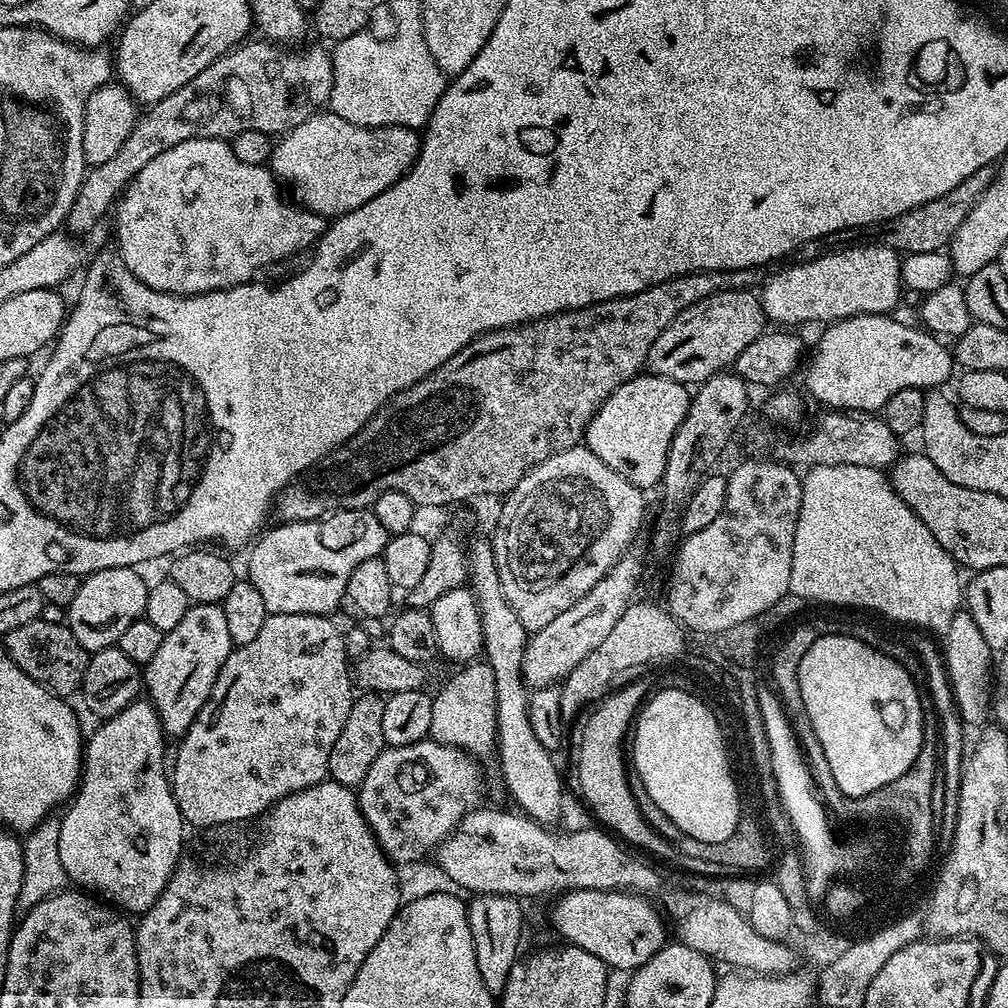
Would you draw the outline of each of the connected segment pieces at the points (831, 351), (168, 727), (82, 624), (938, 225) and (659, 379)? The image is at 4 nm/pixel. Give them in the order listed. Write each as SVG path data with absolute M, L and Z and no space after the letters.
M890 314L883 316L851 316L845 320L838 320L827 325L828 328L820 336L816 349L811 349L810 359L807 361L808 373L804 376L804 388L828 410L843 410L846 412L879 413L886 406L886 402L898 390L918 388L921 390L936 390L948 379L951 381L954 369L954 352L948 348L943 339L937 338L923 327L902 326L894 322Z
M192 604L186 610L186 618L174 630L164 633L158 654L143 665L142 684L147 699L156 708L165 737L179 738L192 725L198 710L210 698L214 682L233 647L220 604Z
M136 568L98 570L81 579L74 602L66 609L68 629L89 654L111 648L122 638L130 622L141 619L146 610L149 585L139 576Z
M993 165L983 167L970 174L970 177L964 178L954 190L948 191L941 198L932 199L920 207L915 207L914 210L907 211L906 214L899 215L896 219L885 221L880 230L880 242L905 255L943 251L951 243L958 226L965 221L966 214L977 203L985 189L992 184L994 177L996 168Z
M641 374L618 386L588 424L586 447L610 470L622 474L641 490L661 483L666 470L670 442L688 413L690 392L685 385L665 376Z

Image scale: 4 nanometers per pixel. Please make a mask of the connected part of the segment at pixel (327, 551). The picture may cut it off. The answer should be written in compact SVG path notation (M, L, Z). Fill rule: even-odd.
M367 508L342 510L321 516L319 520L277 525L277 528L269 527L247 553L247 579L262 594L269 614L332 614L340 603L345 603L354 566L366 562L366 558L380 556L390 539L382 522Z

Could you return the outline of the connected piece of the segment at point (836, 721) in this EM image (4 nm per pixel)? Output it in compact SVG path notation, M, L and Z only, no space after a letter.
M817 635L814 646L806 650L802 666L798 666L797 681L804 683L804 700L808 700L808 712L812 712L812 724L824 740L826 760L832 760L832 772L836 772L837 791L857 790L866 796L883 783L883 779L910 770L912 756L920 744L923 712L920 709L918 690L912 692L903 667L896 668L893 660L884 660L877 652L868 652L864 644L856 644L855 638L838 638L834 635Z

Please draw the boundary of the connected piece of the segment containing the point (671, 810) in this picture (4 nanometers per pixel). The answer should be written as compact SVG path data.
M695 691L664 692L664 696L656 696L652 708L644 712L644 720L640 720L640 736L636 736L636 764L640 764L640 772L644 772L648 792L656 796L658 807L668 812L680 828L688 828L692 838L699 843L724 842L728 832L734 832L732 824L736 824L736 796L733 796L731 781L728 780L731 764L726 762L725 733L716 733L713 718L708 705L696 696Z

